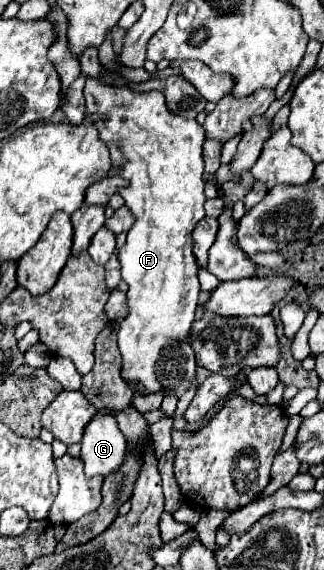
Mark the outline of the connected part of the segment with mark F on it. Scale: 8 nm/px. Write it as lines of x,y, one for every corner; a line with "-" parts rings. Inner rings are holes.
117,61
117,69
107,69
107,67
101,67
101,73
97,77
87,77
85,81
85,89
83,89
83,95
85,95
85,115
105,115
105,119
97,119
95,121
95,127
101,135
101,141
105,141
105,145
109,147
111,151
111,159
113,159
113,167
119,169
117,175
121,179
125,179
129,185
127,187
121,187
119,195
125,199
125,205
131,209
133,213
133,227
129,229
127,233
127,243
117,251
117,259
121,263
121,277
123,281
129,285
127,289
127,307
129,307
129,313
127,317
121,321
119,325
119,333
117,333
117,345
119,345
119,353
121,353
121,375
125,381
129,381
131,385
135,385
139,391
143,393
167,393
167,395
175,395
175,397
183,397
189,389
191,389
191,381
195,379
195,369
197,369
197,359
195,359
195,349
191,347
191,327
195,323
195,313
197,313
197,307
199,307
199,279
197,279
197,259
195,259
195,253
193,253
193,229
197,225
199,219
205,217
205,211
203,211
203,203
205,203
205,195
203,195
203,143
205,143
205,129
203,125
199,125
195,119
183,119
175,113
171,113
167,109
167,103
163,99
163,93
161,91
147,91
147,93
141,93
141,91
135,91
131,85
115,85
115,83
107,83
107,79
123,79
121,75
121,69
123,65

